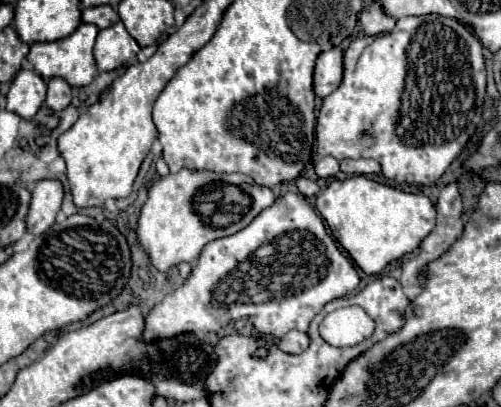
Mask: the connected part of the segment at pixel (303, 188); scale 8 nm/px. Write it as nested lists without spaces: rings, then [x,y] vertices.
[[[301,176],[295,180],[295,184],[298,188],[298,191],[301,194],[303,194],[305,197],[309,197],[309,198],[318,195],[320,192],[320,187],[317,185],[316,186],[317,191],[316,191],[316,189],[314,189],[314,187],[312,186],[312,183],[316,184],[316,182]]]

